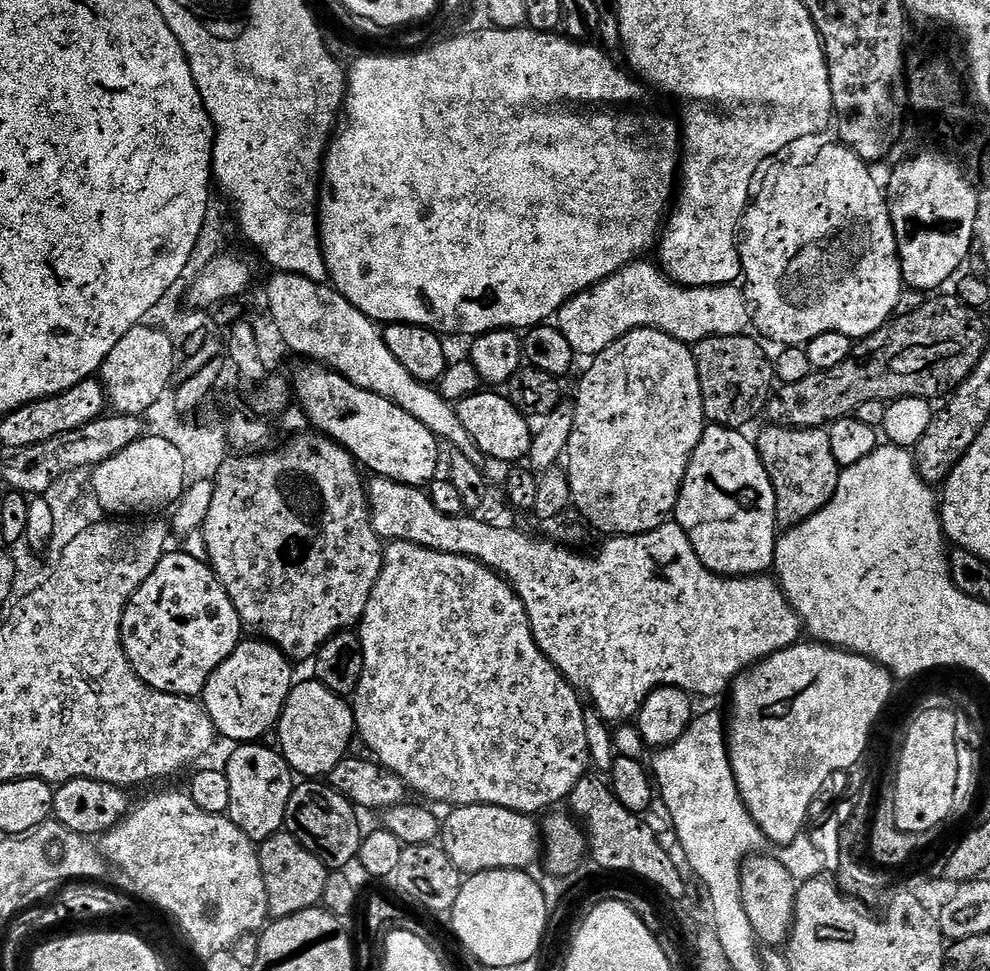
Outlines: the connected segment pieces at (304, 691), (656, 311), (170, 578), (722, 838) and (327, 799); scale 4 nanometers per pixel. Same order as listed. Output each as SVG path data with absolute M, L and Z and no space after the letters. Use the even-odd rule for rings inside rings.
M309 678L305 684L297 683L288 695L288 700L284 703L284 709L280 715L278 733L280 732L279 751L282 753L284 761L292 768L293 773L302 775L304 778L324 778L329 772L338 766L340 760L349 755L348 747L351 738L356 732L356 714L353 705L345 697L337 696L330 691L325 684L321 684L315 678Z
M644 258L637 259L610 278L572 296L560 307L554 317L555 327L559 328L562 334L566 334L566 342L570 342L577 357L597 356L635 328L657 328L689 346L711 336L738 336L749 331L750 305L747 295L741 289L739 292L739 287L719 284L713 288L685 288L684 285L675 284L668 279L655 263L647 264L646 261Z
M165 551L154 574L142 582L141 588L124 607L121 644L130 666L144 684L166 694L196 698L203 693L206 682L210 682L210 674L234 654L242 639L242 625L238 610L234 602L230 602L230 594L226 594L212 565L188 552L172 551Z
M716 712L699 713L678 742L653 756L650 772L659 799L664 799L664 808L676 827L675 839L686 852L687 867L700 875L704 888L712 880L720 880L720 886L724 880L739 883L745 857L757 853L765 839L744 805L732 773L725 717Z
M300 782L293 787L286 806L284 828L329 870L344 870L360 855L360 820L357 809L327 782ZM304 783L304 784L300 784Z

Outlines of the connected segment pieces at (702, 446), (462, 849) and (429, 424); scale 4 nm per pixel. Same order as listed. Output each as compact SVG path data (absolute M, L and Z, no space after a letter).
M719 426L705 427L702 438L698 442L698 446L694 450L694 454L688 463L688 469L684 475L684 485L680 487L680 497L676 503L676 511L674 513L675 523L682 526L682 530L690 538L690 542L694 546L694 550L698 554L698 558L708 567L711 572L718 576L759 576L767 573L769 569L776 563L776 542L778 539L778 525L776 523L776 495L774 494L774 486L770 482L770 478L766 474L764 464L760 460L760 454L756 451L756 445L751 439L744 437L743 431L734 428L721 428Z
M462 804L451 809L452 812L442 820L442 847L444 853L458 866L461 874L475 874L478 872L493 872L510 868L513 870L531 869L531 864L541 859L542 856L542 828L536 824L527 812L506 810L502 806L489 804Z
M273 271L271 275L268 280L268 312L276 323L277 334L284 339L290 351L342 374L362 390L370 390L394 402L406 410L406 414L418 418L418 422L422 422L422 426L426 426L426 430L433 432L445 445L453 444L459 455L478 466L490 484L498 486L506 480L509 463L485 455L466 426L462 426L462 418L458 418L456 413L457 405L433 385L415 380L410 370L390 354L390 346L386 346L377 321L358 311L342 293L327 283L319 284L293 272Z

